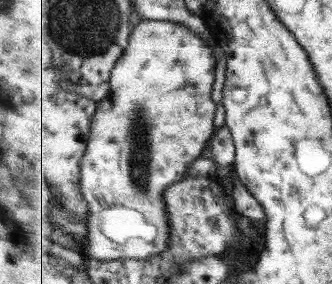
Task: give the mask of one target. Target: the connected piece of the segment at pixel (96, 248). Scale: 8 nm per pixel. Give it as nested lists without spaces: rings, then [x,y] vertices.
[[[142,20],[136,25],[131,43],[115,64],[111,94],[98,102],[81,165],[81,187],[89,202],[87,242],[81,248],[86,258],[146,260],[169,247],[171,218],[166,210],[165,192],[186,178],[191,163],[203,156],[216,134],[213,117],[217,104],[212,91],[218,84],[217,69],[214,47],[189,26],[153,20]]]

